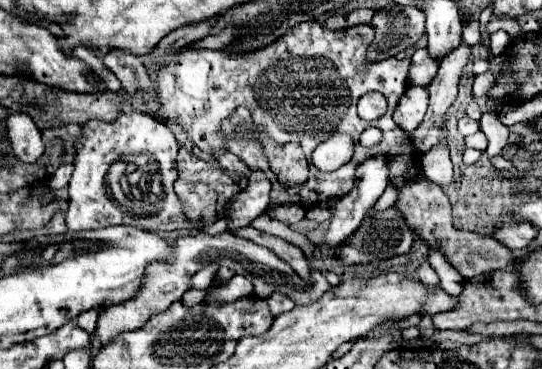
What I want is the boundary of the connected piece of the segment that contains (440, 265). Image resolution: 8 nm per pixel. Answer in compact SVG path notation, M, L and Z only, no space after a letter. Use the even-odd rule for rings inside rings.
M429 247L429 255L427 255L431 267L435 269L435 273L441 279L441 287L447 289L447 293L451 293L451 297L459 297L463 291L463 283L465 279L459 275L457 269L453 269L449 265L449 261L445 259L445 255L441 253L441 249L437 247Z

